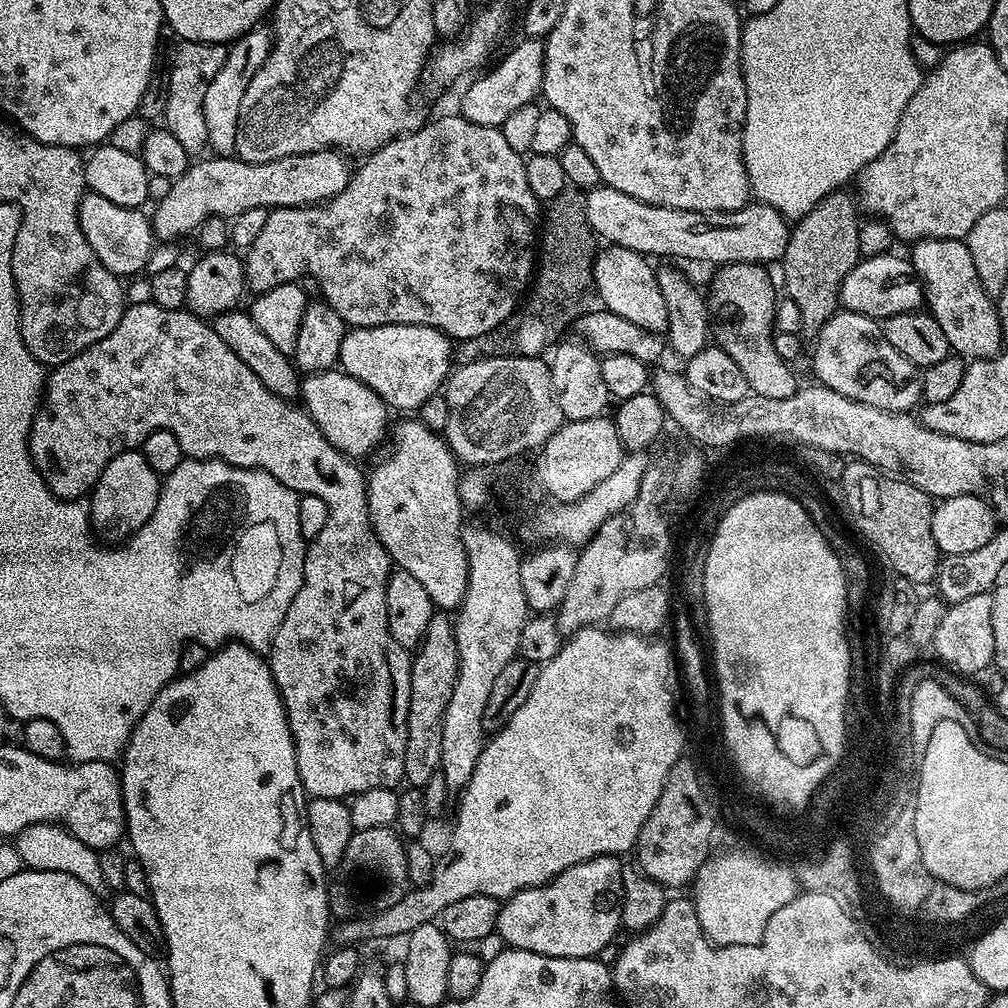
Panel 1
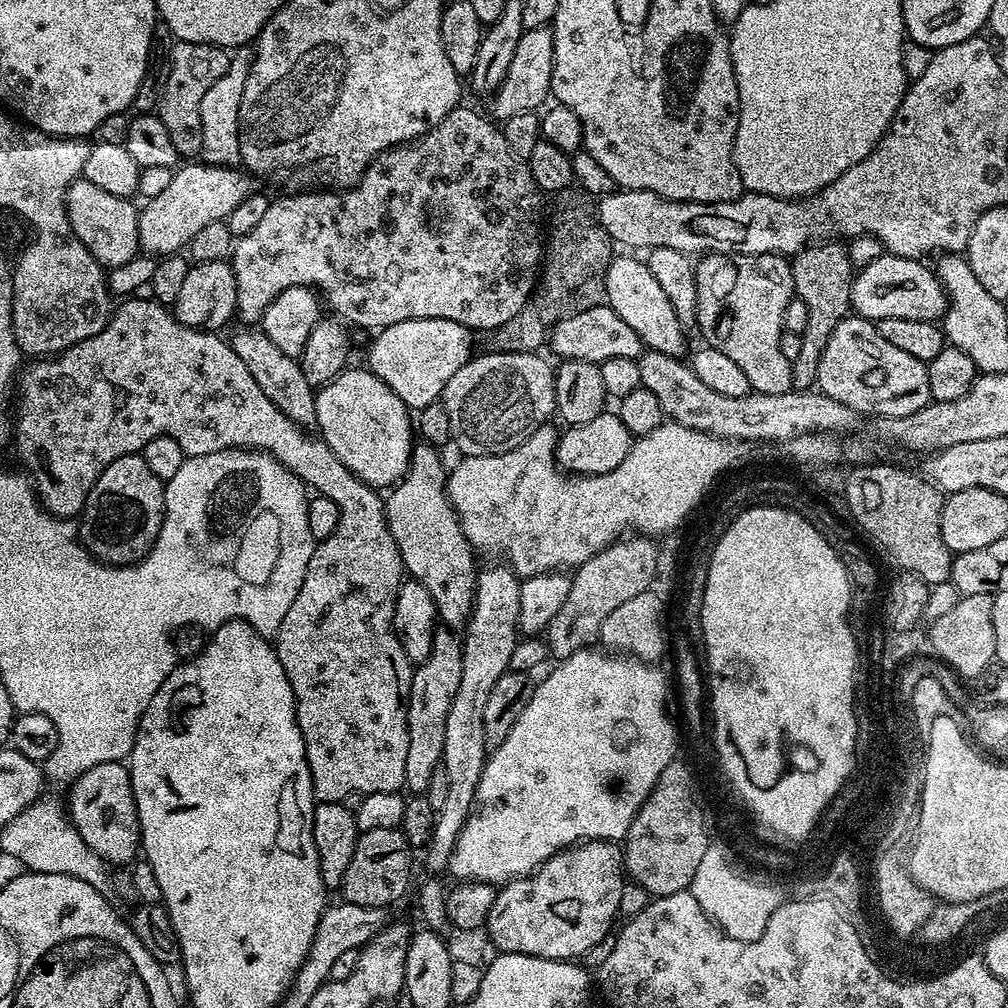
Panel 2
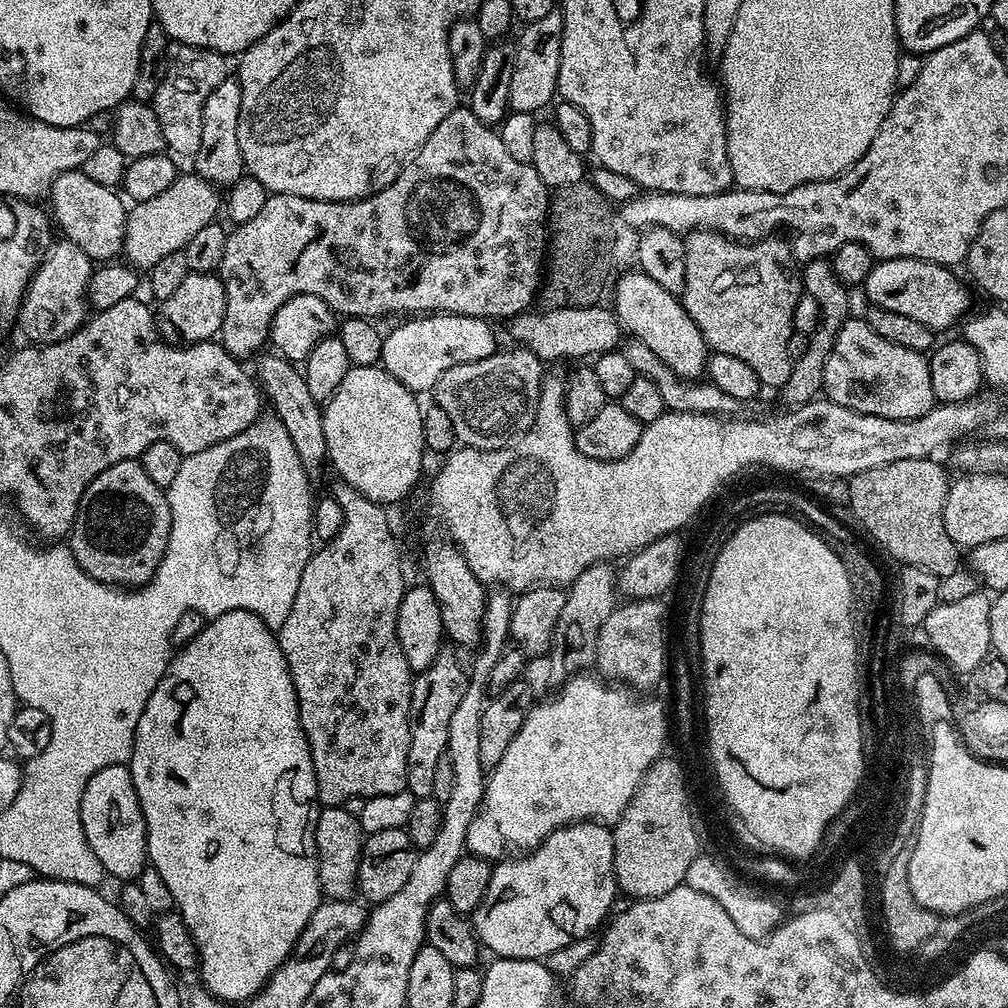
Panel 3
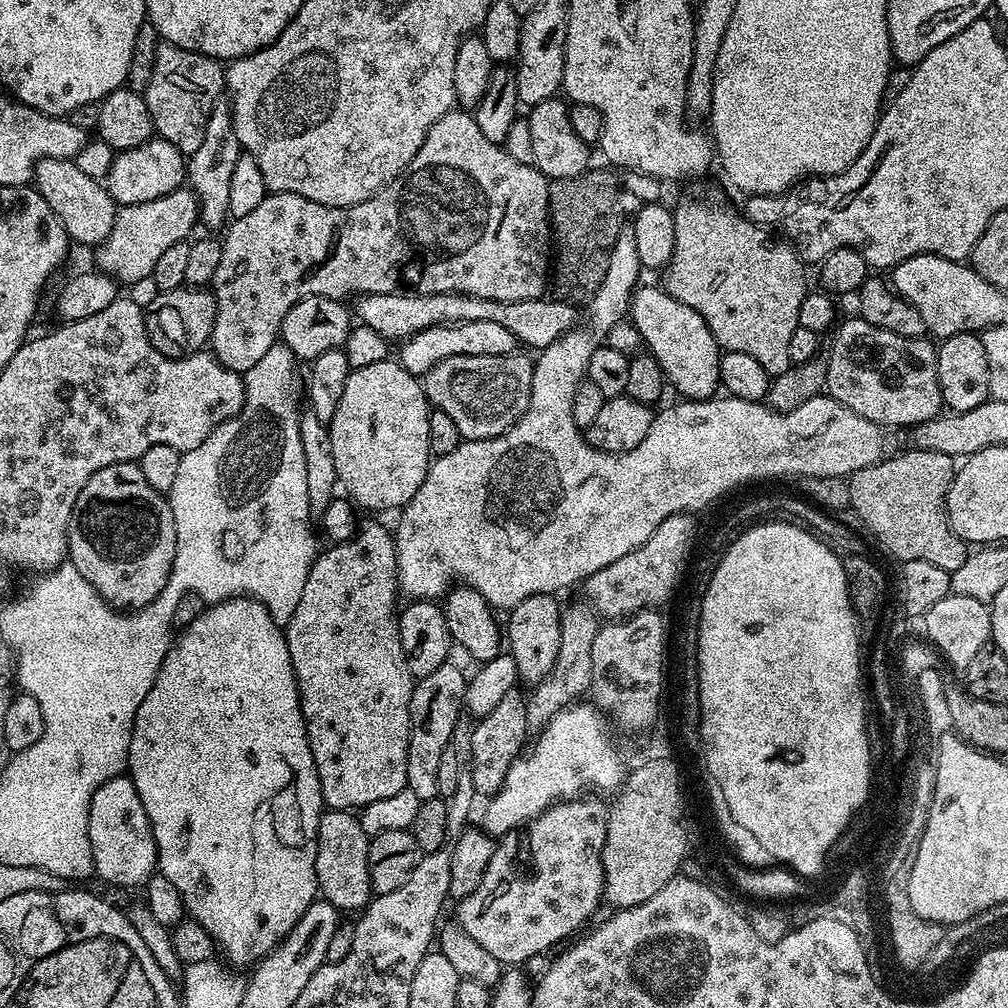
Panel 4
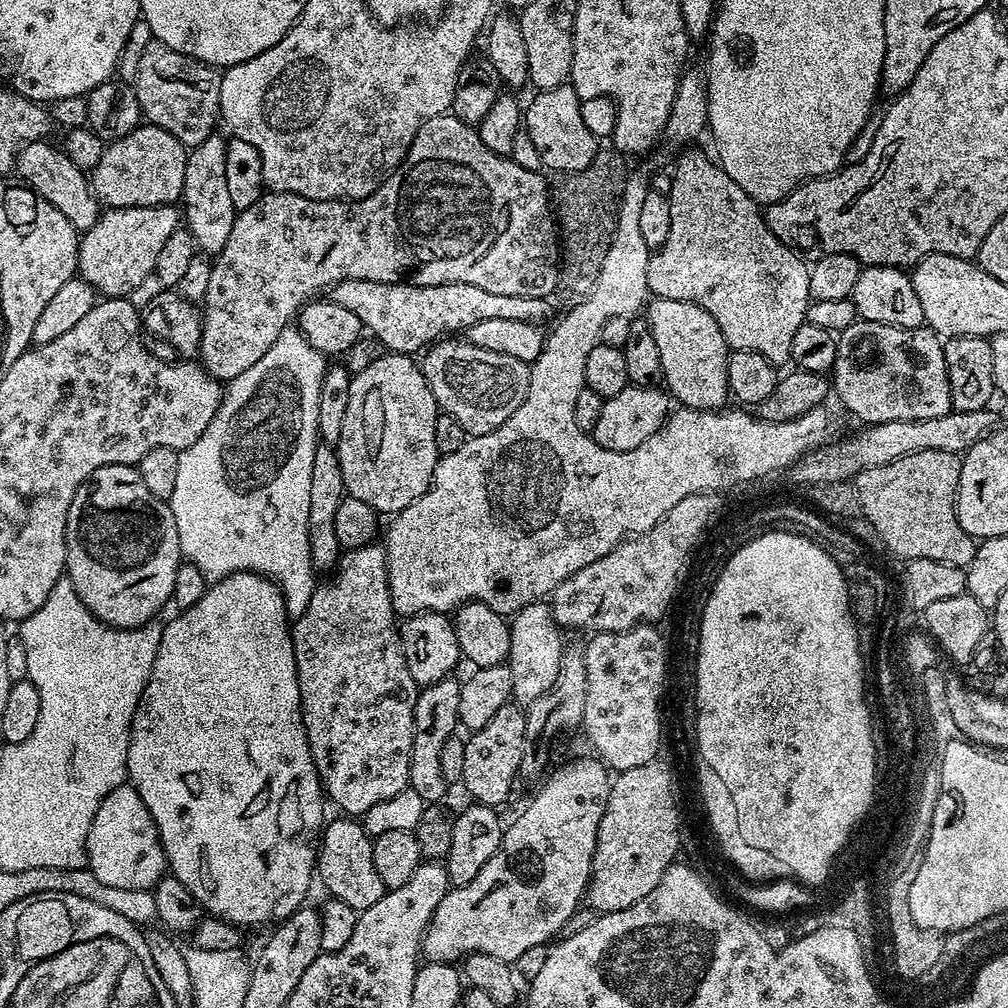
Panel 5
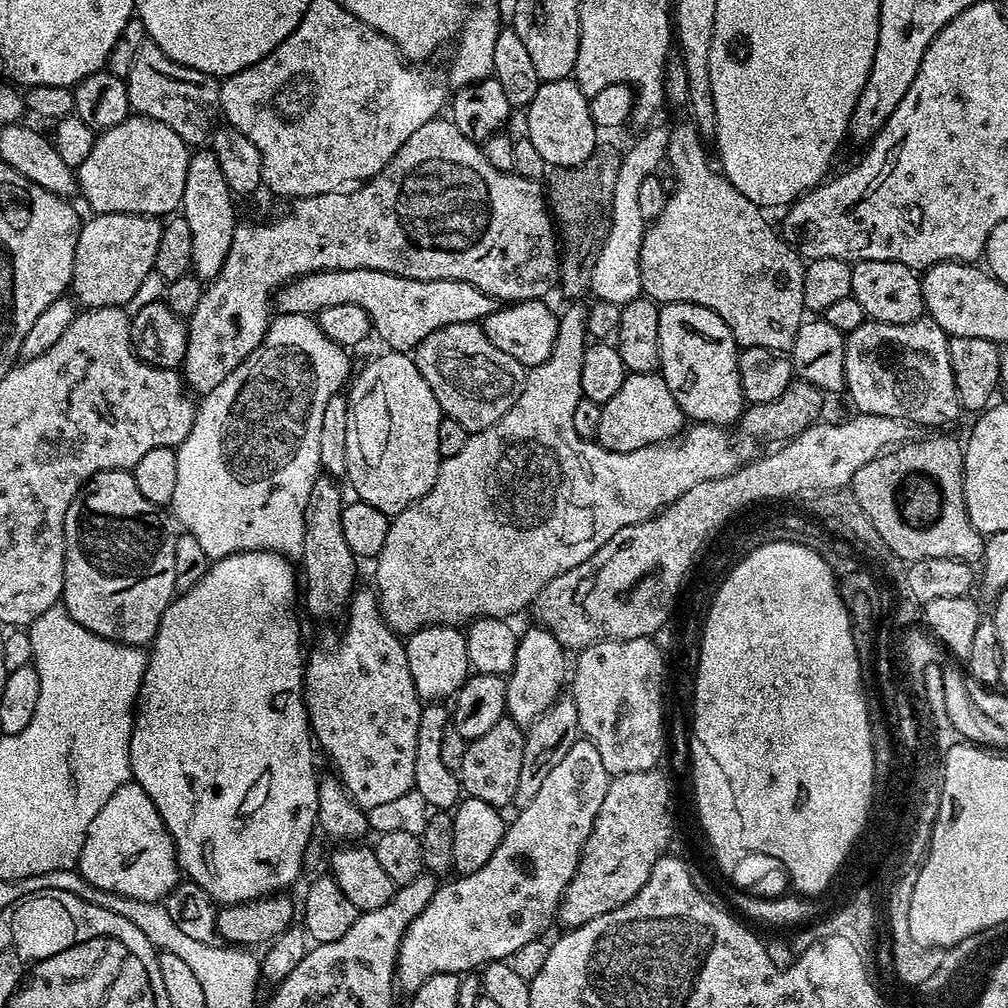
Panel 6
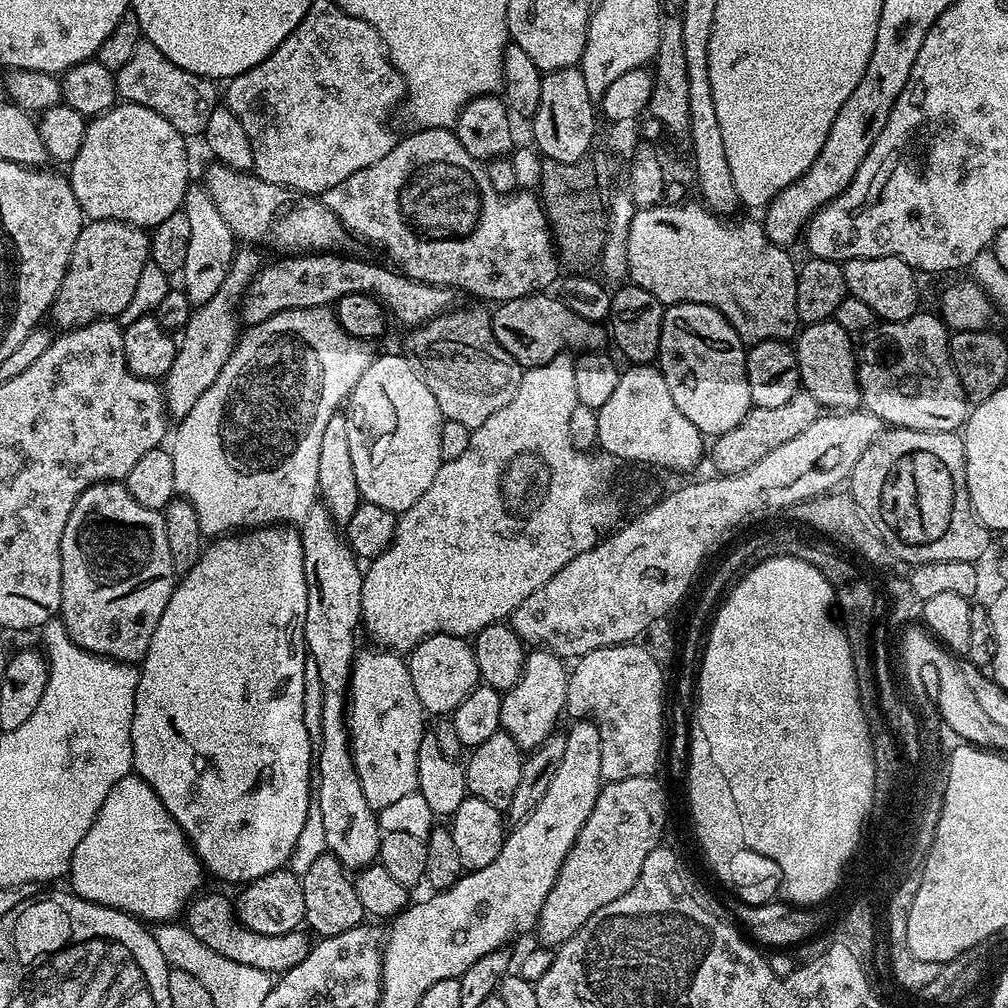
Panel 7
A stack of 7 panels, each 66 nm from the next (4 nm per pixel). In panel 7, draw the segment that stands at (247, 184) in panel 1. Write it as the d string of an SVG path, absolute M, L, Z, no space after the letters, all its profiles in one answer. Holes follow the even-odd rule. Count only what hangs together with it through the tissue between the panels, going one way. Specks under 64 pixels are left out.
M88 220L80 229L78 238L74 242L74 250L70 254L70 262L66 274L62 278L62 286L58 294L52 299L50 320L57 329L67 330L80 328L95 320L119 318L130 306L130 298L134 290L138 290L138 278L142 278L142 270L150 262L150 236L143 228L135 228L121 220Z

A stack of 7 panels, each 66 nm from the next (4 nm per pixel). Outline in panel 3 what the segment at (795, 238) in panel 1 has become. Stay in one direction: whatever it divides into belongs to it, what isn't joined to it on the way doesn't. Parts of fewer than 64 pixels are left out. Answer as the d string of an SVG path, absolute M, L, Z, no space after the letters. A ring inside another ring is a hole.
M827 259L810 260L803 265L802 288L806 295L814 298L814 302L818 302L820 321L816 329L808 336L806 350L802 350L802 354L793 359L790 378L786 378L782 389L782 395L788 406L808 404L821 395L826 358L830 358L830 350L838 338L838 330L842 330L842 326L850 318L850 312L848 312L849 289L836 277Z

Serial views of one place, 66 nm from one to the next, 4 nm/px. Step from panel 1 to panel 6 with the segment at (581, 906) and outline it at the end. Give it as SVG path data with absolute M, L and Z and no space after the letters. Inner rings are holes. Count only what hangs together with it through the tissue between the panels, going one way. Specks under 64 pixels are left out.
M587 738L576 740L574 746L570 746L570 754L566 754L566 758L562 758L562 762L558 762L558 766L554 766L554 770L550 770L550 775L547 776L541 789L538 790L534 802L530 802L524 808L519 809L515 813L517 815L516 821L513 824L511 821L505 827L502 842L498 846L498 850L494 850L494 854L490 854L490 862L486 862L486 866L482 866L482 870L474 870L474 874L469 876L457 875L456 880L450 881L449 884L441 883L437 887L434 898L430 898L426 910L422 910L422 914L418 914L418 918L414 918L414 922L410 922L410 926L400 943L398 958L396 959L396 979L403 991L405 988L405 993L416 992L418 986L422 986L422 982L426 982L426 978L430 978L434 974L472 974L483 969L484 965L490 964L494 960L507 961L512 958L508 956L522 951L531 940L538 939L547 930L548 923L557 919L560 910L560 899L564 897L566 886L572 881L578 870L580 855L586 846L586 838L590 838L594 818L598 818L598 810L602 810L602 798L606 798L609 779L606 766L602 766L602 758L598 755L598 746L594 746L592 741Z

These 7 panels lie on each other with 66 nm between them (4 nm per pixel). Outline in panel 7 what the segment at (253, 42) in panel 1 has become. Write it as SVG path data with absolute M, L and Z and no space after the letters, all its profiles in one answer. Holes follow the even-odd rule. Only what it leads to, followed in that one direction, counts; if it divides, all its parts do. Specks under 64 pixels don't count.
M189 183L184 195L184 207L182 209L190 222L190 243L186 249L186 266L182 273L182 289L188 296L193 306L199 306L210 302L222 282L226 282L226 274L230 274L232 259L238 251L238 241L233 236L230 226L226 226L226 218L222 218L218 206L214 206L214 198L210 198L208 189L203 183Z

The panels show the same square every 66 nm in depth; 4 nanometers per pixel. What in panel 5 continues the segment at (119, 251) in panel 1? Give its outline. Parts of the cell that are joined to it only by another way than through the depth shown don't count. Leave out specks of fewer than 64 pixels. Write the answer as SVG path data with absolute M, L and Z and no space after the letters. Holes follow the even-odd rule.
M35 140L33 144L25 144L16 156L15 175L29 188L33 188L50 206L58 206L66 218L76 227L76 231L83 233L94 226L100 217L102 205L92 193L89 177L59 147L51 148L44 140Z

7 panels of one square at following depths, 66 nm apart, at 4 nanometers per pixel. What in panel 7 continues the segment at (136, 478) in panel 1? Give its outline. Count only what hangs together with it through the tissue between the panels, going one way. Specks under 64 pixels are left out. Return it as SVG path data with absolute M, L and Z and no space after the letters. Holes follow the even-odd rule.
M105 482L92 484L80 495L78 502L74 502L74 510L70 510L70 518L66 518L66 526L62 530L62 546L60 547L62 558L62 598L60 599L60 611L58 618L64 623L64 629L68 636L79 648L92 652L98 658L107 658L121 664L135 665L143 661L150 646L150 638L154 638L154 630L158 626L158 618L162 618L162 610L170 602L172 592L178 583L178 573L174 562L170 558L170 542L166 539L166 526L164 525L163 511L155 512L150 506L141 506L134 502L130 490L120 482Z

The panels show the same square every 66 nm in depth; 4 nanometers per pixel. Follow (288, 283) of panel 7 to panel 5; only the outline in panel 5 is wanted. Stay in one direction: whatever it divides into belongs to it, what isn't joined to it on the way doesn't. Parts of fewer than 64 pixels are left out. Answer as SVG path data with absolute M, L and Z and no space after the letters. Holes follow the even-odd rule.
M343 280L330 289L330 298L338 306L355 314L365 329L368 328L385 344L388 352L416 354L429 346L451 337L459 330L467 330L477 322L489 318L506 318L514 322L525 320L539 325L551 314L549 301L538 298L518 298L514 294L490 294L470 286L470 282L454 282L442 286L414 286L410 282L387 284L386 282L362 282Z

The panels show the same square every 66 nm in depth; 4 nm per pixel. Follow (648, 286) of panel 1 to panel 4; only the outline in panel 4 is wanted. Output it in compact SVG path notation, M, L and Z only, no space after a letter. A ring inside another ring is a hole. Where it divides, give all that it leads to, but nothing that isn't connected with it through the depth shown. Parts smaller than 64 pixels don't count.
M637 287L630 309L630 323L638 330L643 347L660 363L665 381L671 387L673 384L683 399L713 399L721 387L722 349L714 334L710 334L710 326L706 326L698 310L690 310L690 306L678 302L678 298L664 291L663 287L644 287Z

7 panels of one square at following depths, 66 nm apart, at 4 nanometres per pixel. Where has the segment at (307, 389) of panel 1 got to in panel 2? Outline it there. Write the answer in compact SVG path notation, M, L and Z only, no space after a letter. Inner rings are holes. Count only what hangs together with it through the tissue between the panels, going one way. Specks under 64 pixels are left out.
M349 366L316 392L316 428L338 462L372 488L388 490L404 479L414 447L414 420L402 398L367 367Z

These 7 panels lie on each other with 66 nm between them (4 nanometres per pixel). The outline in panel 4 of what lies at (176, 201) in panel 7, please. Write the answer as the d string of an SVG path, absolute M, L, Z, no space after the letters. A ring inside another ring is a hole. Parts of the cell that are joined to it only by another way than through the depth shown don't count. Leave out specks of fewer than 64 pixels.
M151 138L144 144L132 149L117 151L112 157L112 165L108 171L106 187L117 205L141 204L154 202L154 198L162 198L175 188L181 187L186 180L186 156L170 142L159 138Z

